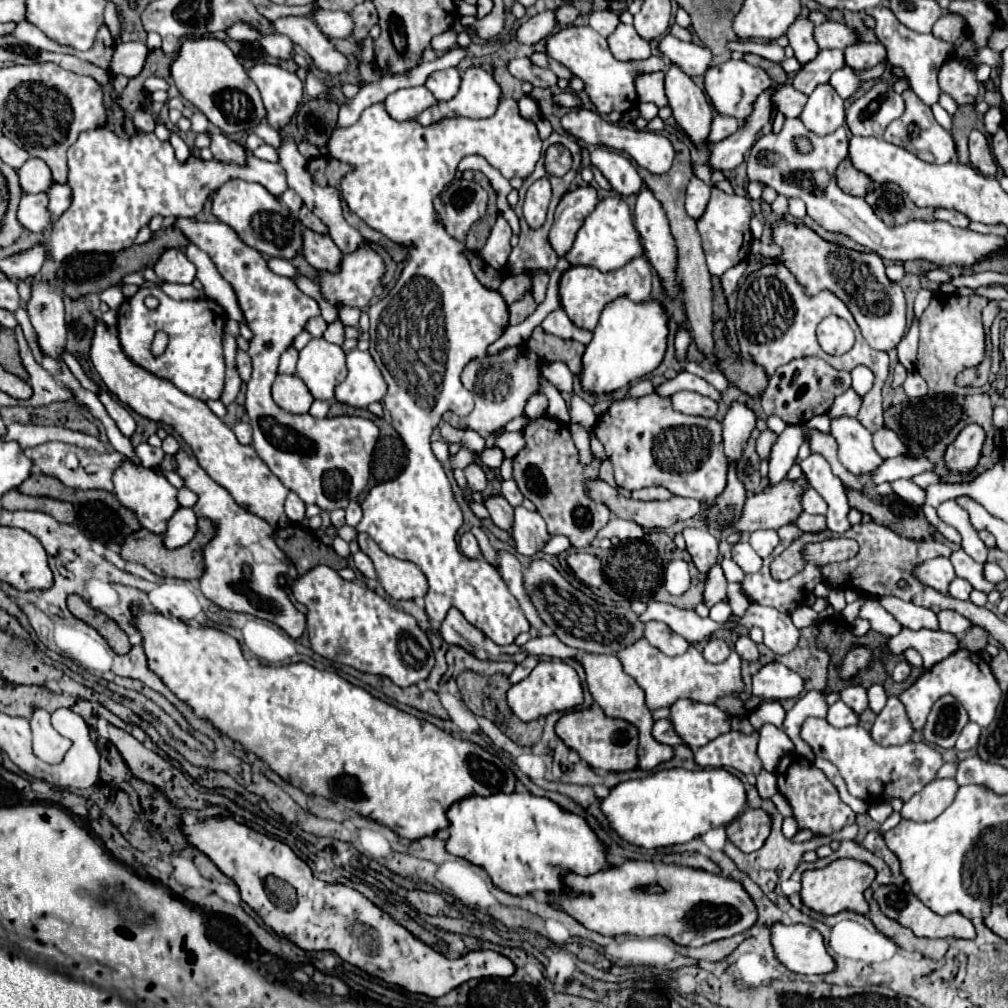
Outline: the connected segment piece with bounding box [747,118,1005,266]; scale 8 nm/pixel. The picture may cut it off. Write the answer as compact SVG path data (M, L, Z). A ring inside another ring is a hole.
M799 118L785 120L785 126L781 132L769 132L759 138L759 146L753 146L747 156L747 176L751 182L761 182L765 186L771 186L779 194L787 198L801 198L807 206L807 214L819 222L823 228L831 232L841 232L855 242L863 244L871 252L877 252L883 260L891 262L907 262L907 260L927 260L935 266L971 266L977 260L983 260L985 256L993 254L995 250L1001 250L1005 246L1005 240L1001 236L993 234L977 234L967 228L955 228L941 220L909 220L899 226L887 226L875 212L871 212L871 206L865 202L865 198L851 196L843 192L835 184L835 170L839 162L847 156L847 128L841 126L837 132L827 136L815 136L809 132ZM797 136L805 136L811 144L811 152L799 152Z

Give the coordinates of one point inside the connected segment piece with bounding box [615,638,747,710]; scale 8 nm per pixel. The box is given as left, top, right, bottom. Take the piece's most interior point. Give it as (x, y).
(664, 679)

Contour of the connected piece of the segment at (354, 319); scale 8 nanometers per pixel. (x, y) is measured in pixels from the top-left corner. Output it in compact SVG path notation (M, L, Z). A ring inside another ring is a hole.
M339 308L339 320L341 320L345 326L355 326L355 328L357 328L359 314L361 314L359 308Z

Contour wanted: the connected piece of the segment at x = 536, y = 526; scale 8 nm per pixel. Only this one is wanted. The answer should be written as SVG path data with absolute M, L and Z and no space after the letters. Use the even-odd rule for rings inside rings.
M525 506L515 508L513 538L515 538L515 548L519 554L523 556L537 554L549 540L549 532L541 514L531 512Z

